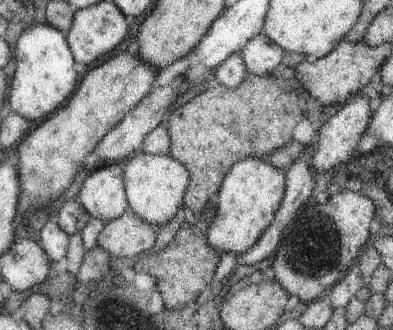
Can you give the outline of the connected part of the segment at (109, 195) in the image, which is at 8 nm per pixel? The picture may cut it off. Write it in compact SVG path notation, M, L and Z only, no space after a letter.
M122 163L101 165L87 175L77 194L81 206L90 214L89 222L78 232L83 248L95 246L104 223L128 210L122 178Z

